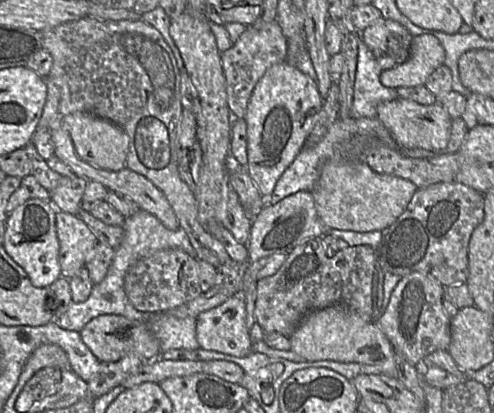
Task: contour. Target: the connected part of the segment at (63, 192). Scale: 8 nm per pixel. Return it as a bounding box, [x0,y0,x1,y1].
[50,176,88,216]

